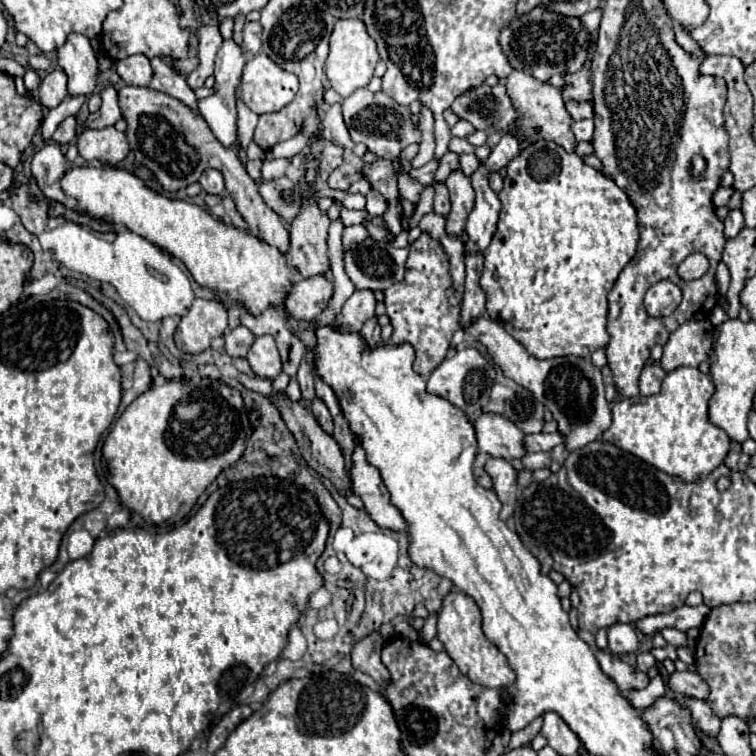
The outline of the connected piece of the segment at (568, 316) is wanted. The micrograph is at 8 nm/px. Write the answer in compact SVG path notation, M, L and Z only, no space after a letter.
M540 140L540 142L530 144L514 160L510 160L510 164L506 168L504 188L498 194L498 198L502 202L500 222L498 222L498 230L496 230L490 246L484 250L484 272L480 278L480 286L486 292L488 316L494 318L496 322L506 324L506 332L510 336L514 336L518 342L522 342L524 348L528 350L528 354L534 358L556 358L556 356L570 356L570 354L580 356L580 358L588 358L594 350L606 348L606 344L608 344L608 332L606 332L608 300L606 298L608 298L608 292L612 290L616 278L624 270L624 266L634 258L638 238L640 238L638 216L636 216L636 210L634 210L632 202L628 200L626 192L622 188L618 188L612 178L608 178L602 172L598 172L596 168L584 164L584 160L578 154L568 154L566 150L562 150L562 146L558 146L554 142Z

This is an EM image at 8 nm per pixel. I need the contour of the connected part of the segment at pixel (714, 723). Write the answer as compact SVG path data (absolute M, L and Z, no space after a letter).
M686 698L686 706L692 712L692 722L696 728L700 728L706 736L716 738L718 736L718 726L722 724L720 718L714 718L710 704L702 702L702 700L694 700L694 698Z

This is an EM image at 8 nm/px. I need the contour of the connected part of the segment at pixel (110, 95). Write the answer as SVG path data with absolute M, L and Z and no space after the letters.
M104 86L104 90L100 92L102 98L102 108L96 114L88 116L88 128L108 128L114 126L122 114L118 108L118 88L116 86Z

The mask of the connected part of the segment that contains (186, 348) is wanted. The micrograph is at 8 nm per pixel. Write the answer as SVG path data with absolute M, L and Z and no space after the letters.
M196 298L188 314L180 320L174 342L182 352L198 354L210 348L210 342L224 334L228 326L226 306L218 300Z

